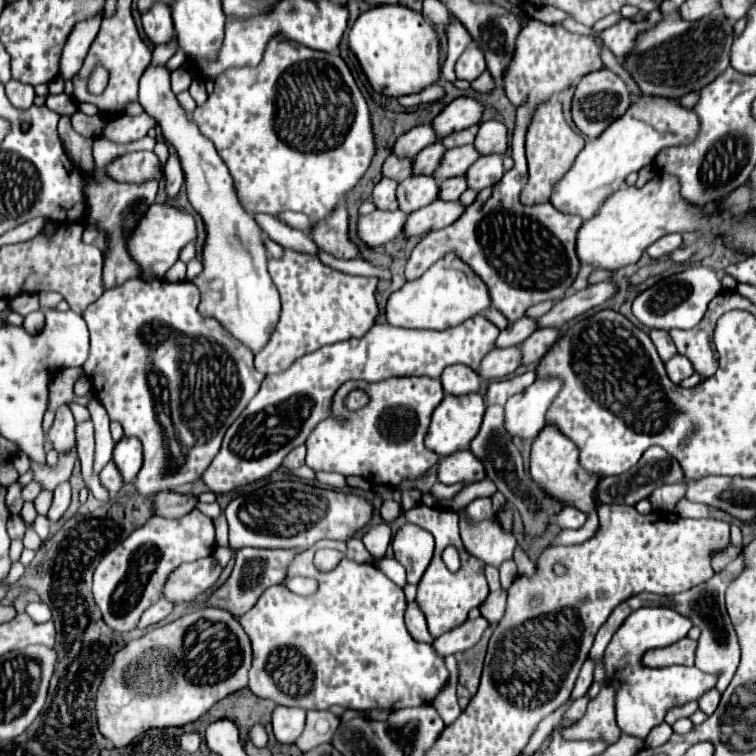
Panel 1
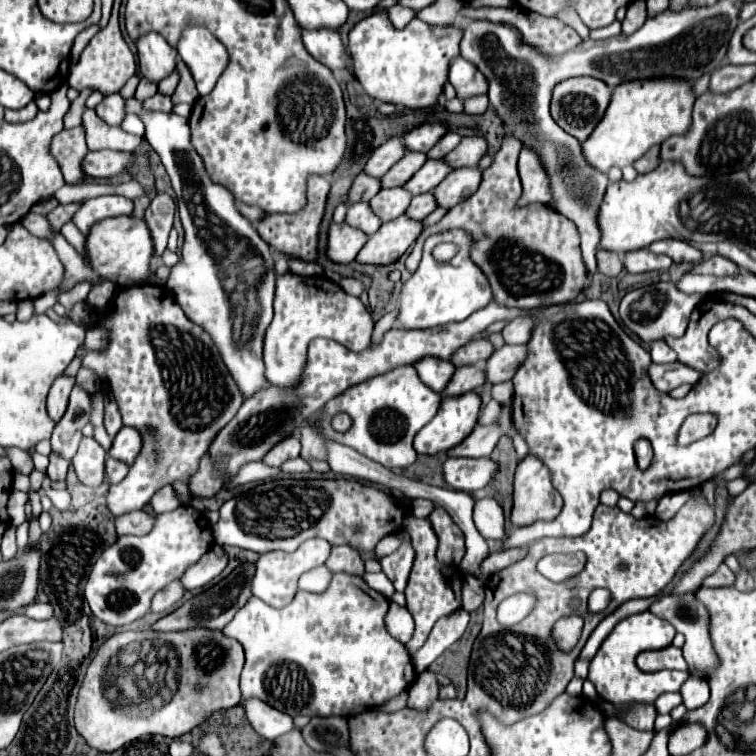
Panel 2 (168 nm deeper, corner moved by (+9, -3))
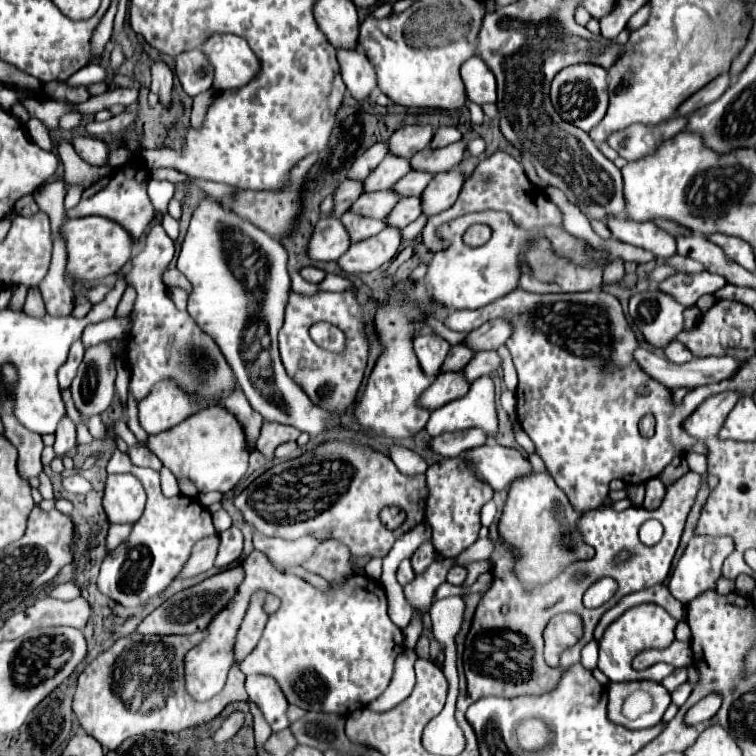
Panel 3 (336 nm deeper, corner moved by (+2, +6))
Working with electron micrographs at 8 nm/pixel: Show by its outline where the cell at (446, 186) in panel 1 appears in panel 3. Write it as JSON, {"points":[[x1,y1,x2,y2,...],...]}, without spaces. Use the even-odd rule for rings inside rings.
{"points":[[408,196,408,198,400,198,398,204,392,208,392,212,386,216,386,226,390,228,406,228,410,222,414,222,420,216,420,198,416,196]]}

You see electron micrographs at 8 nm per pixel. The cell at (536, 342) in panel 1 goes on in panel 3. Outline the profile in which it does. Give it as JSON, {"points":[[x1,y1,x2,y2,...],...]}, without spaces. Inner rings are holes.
{"points":[[478,352,472,356,472,360,464,366,464,378,468,382,474,382,480,376,492,374,496,372,496,368,500,366,500,356,496,352]]}

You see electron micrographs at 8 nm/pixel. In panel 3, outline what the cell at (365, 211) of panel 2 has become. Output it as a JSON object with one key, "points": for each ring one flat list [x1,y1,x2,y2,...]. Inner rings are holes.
{"points":[[346,212,342,218,342,224,350,236,350,242,360,242,366,238,376,236,380,230,384,230,384,222,382,220,372,220,372,218,364,218,364,216,352,216,350,212]]}

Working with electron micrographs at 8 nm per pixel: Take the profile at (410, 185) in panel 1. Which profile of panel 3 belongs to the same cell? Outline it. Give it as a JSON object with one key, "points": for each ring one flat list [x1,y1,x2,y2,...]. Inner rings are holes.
{"points":[[392,190,368,192,368,194,362,194,348,208,348,212,358,214,358,216,366,216,366,218,380,218,380,220,384,220,384,216,388,216,388,212,394,208,396,202,398,202,398,196]]}

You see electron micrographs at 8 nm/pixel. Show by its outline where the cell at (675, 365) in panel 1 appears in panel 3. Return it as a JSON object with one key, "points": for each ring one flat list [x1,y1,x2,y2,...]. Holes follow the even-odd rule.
{"points":[[644,348,634,350,634,360,650,378,658,380,670,390,680,386,696,388,722,382,726,378,732,378,742,366,742,362,730,356,724,358,708,356,708,358,694,358,690,364,672,364,670,360,658,358,654,352]]}

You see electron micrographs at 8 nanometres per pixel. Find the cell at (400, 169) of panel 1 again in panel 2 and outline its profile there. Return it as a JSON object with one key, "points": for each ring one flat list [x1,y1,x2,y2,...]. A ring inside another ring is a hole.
{"points":[[359,173,353,183,353,189,349,191,349,203,369,201,379,193,379,189,381,189,379,177,369,177,367,173]]}

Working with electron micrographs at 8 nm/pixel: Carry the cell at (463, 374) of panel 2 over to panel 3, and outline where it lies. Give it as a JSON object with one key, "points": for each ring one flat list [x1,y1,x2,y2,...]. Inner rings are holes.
{"points":[[446,372,446,374,440,374,418,398,420,402,420,408,426,408,426,410,436,410,460,396,464,396,468,392,470,384,464,380,464,374,462,372]]}

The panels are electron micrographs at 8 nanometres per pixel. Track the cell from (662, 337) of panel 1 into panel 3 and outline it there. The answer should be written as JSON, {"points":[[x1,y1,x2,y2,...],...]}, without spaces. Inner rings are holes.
{"points":[[670,342,666,348,664,348,664,352,666,352,666,358,670,360,670,362,674,362,674,364,686,364,686,362,690,362,694,356,692,356,692,352,688,350,688,348,684,348,684,344,680,344,680,342]]}

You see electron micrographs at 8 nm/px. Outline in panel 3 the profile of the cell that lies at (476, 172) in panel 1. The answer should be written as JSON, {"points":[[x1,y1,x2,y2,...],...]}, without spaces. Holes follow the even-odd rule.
{"points":[[456,168,450,172,436,174,420,196,422,214,430,218,434,214,448,210,456,202,456,196,460,194,462,184,464,184,464,176]]}

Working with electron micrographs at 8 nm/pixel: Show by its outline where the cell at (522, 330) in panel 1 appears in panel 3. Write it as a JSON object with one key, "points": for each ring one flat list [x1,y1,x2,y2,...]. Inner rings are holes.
{"points":[[456,344,450,348,448,352,448,358,444,360,440,372,460,372,464,368,464,364,468,364,468,360,472,358,472,350,462,346,462,344]]}

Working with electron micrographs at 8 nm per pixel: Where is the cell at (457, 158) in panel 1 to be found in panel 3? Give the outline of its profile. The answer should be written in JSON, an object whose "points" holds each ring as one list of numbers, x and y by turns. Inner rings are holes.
{"points":[[408,172,404,178,400,178,392,190,398,196,420,196,424,192,424,188,428,186,428,180,432,180,432,174,428,172]]}

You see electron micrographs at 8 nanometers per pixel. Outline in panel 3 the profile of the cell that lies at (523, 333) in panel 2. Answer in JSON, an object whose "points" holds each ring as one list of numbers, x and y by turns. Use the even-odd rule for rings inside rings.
{"points":[[490,320,480,328,468,332,462,344,468,346,472,352,498,350,498,346,502,346,510,334,512,334,512,326,506,320]]}

